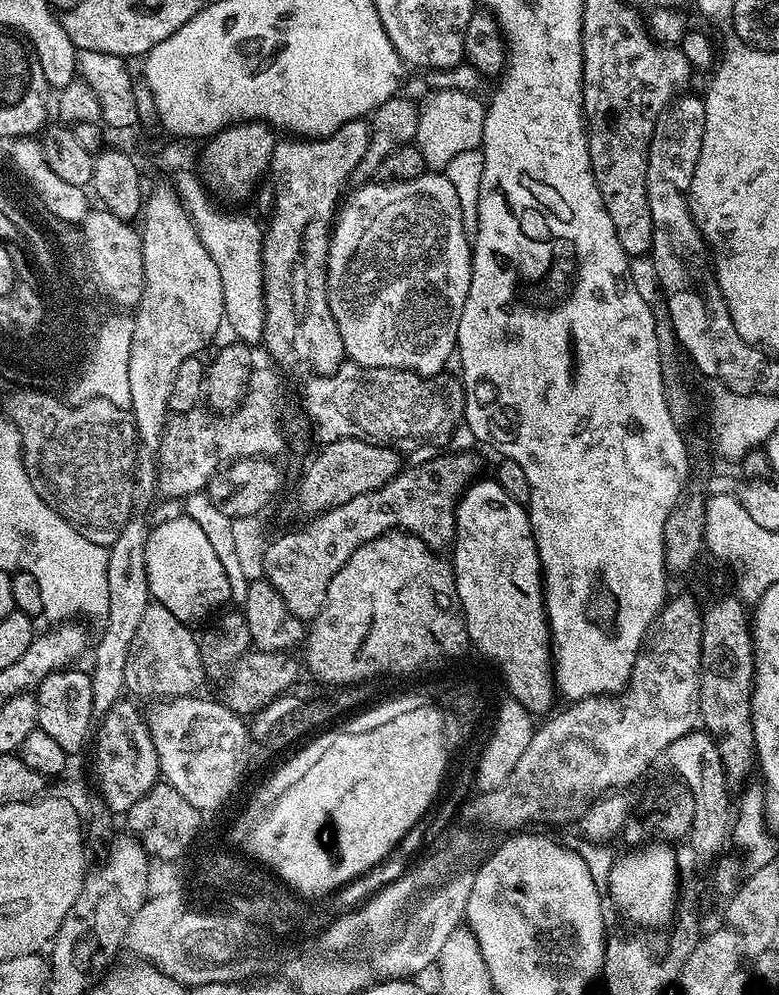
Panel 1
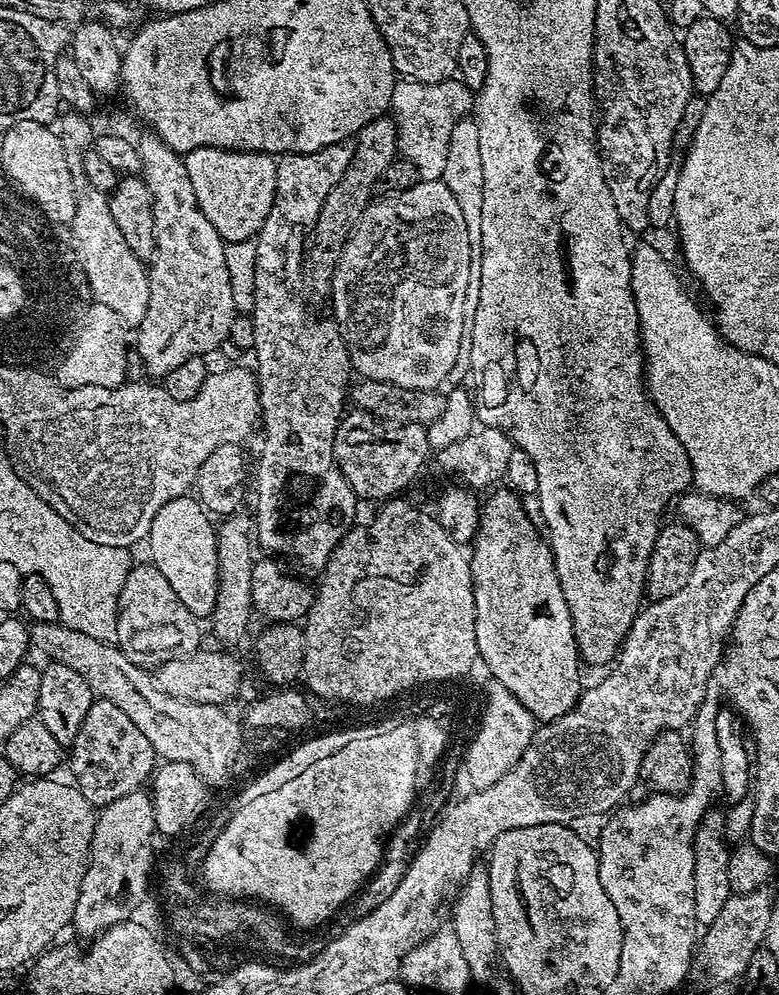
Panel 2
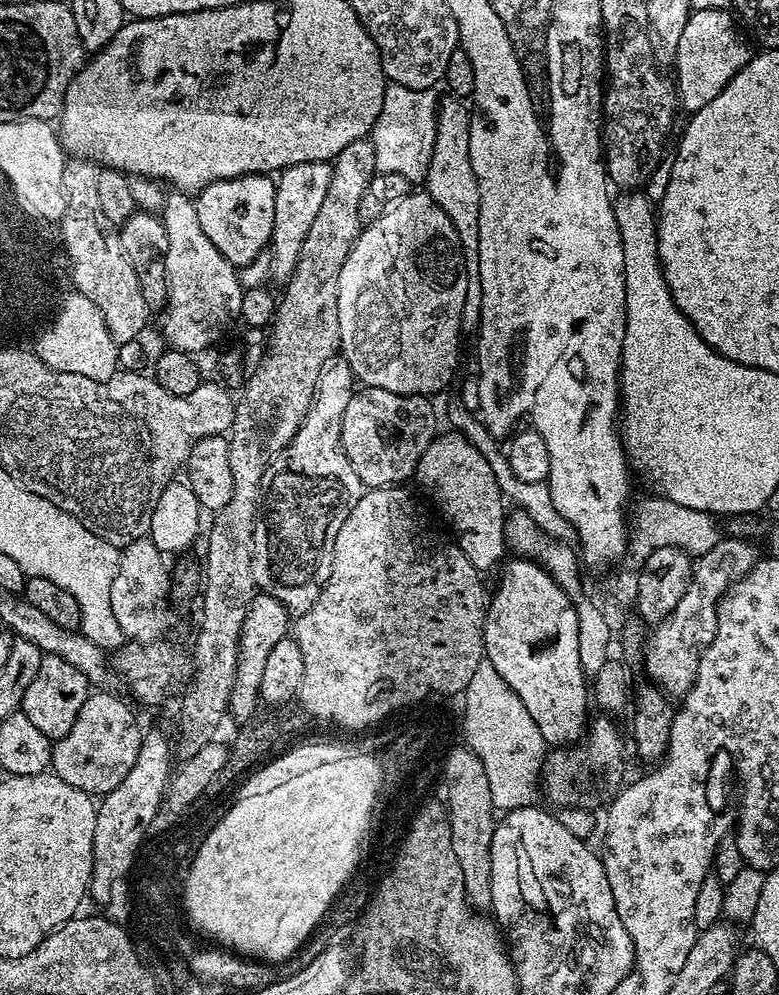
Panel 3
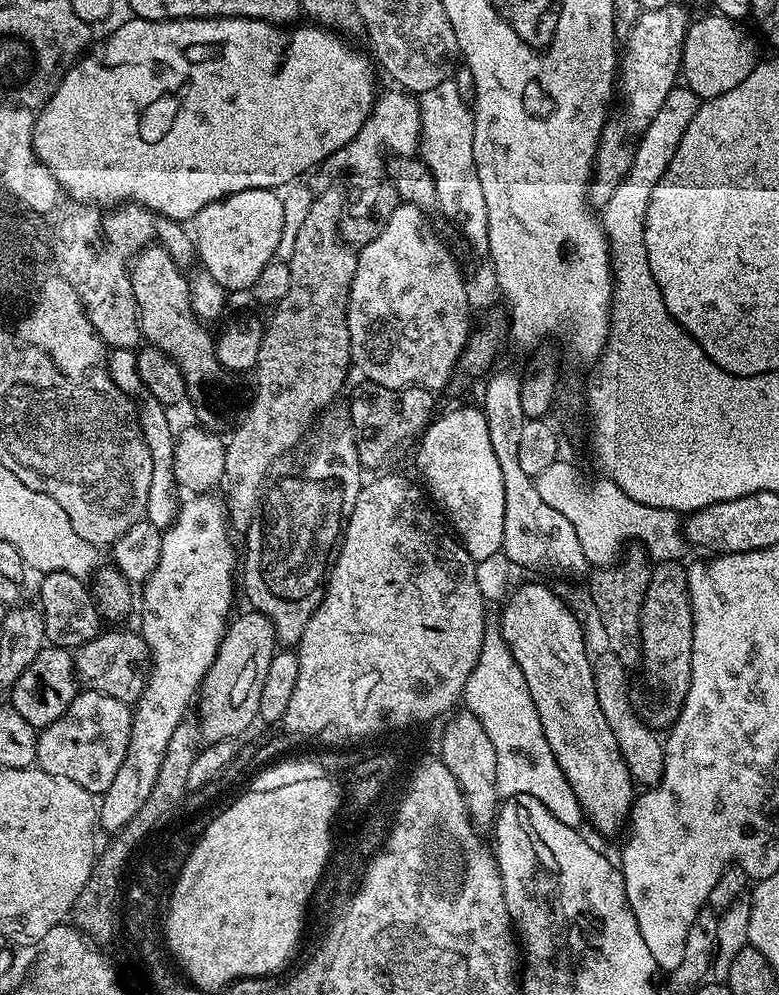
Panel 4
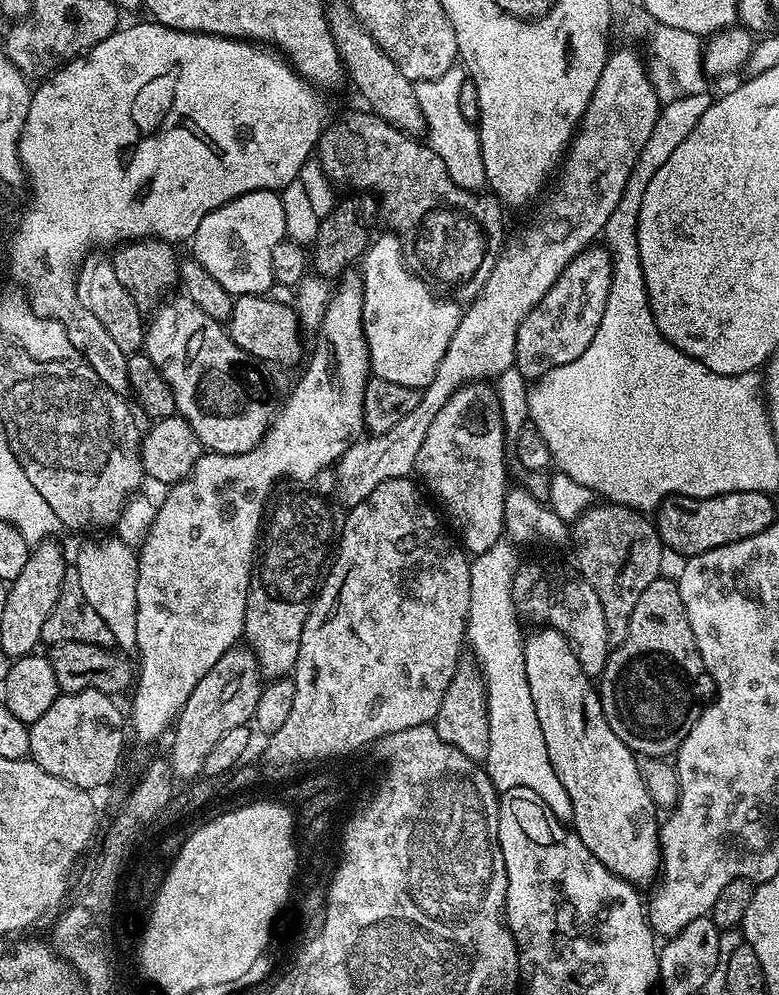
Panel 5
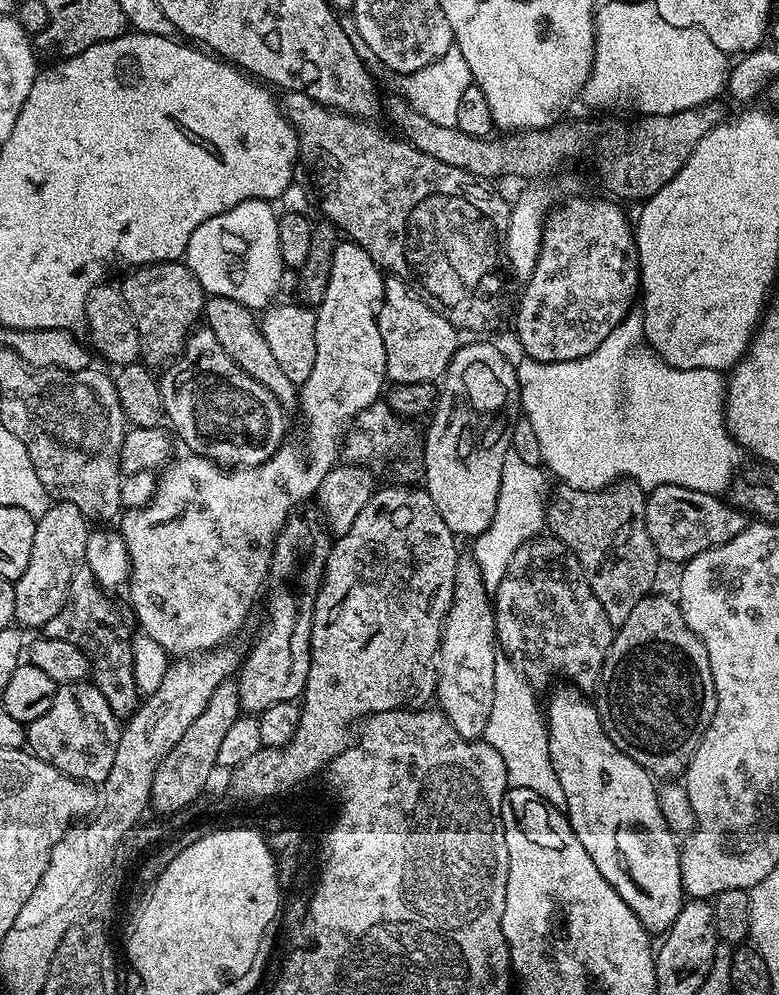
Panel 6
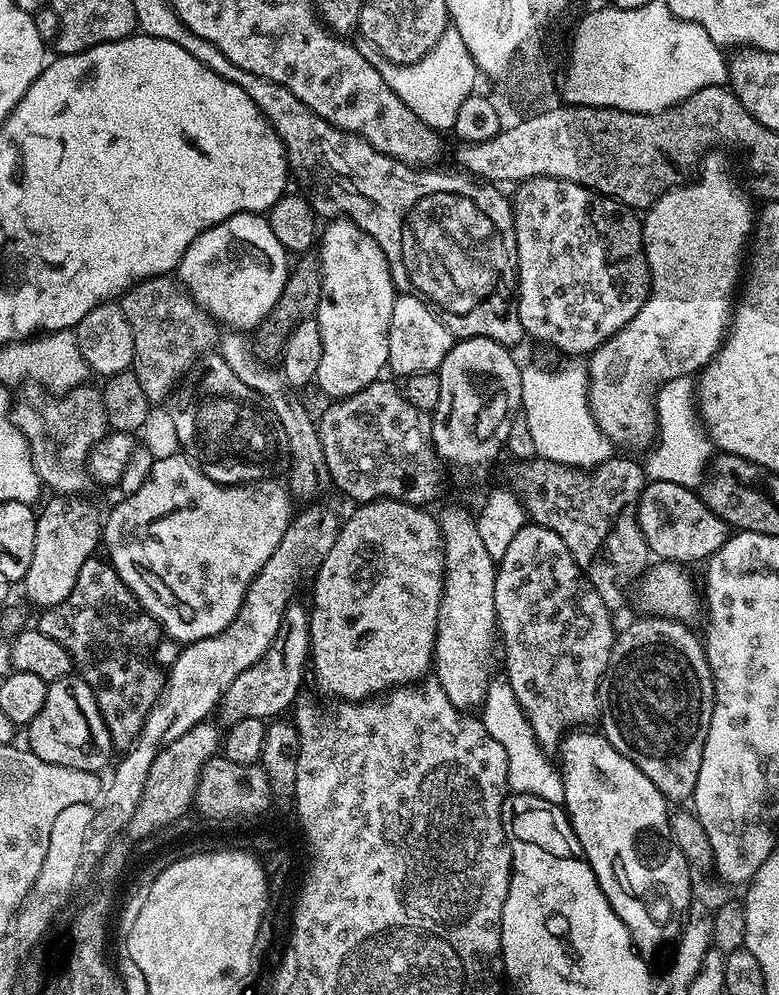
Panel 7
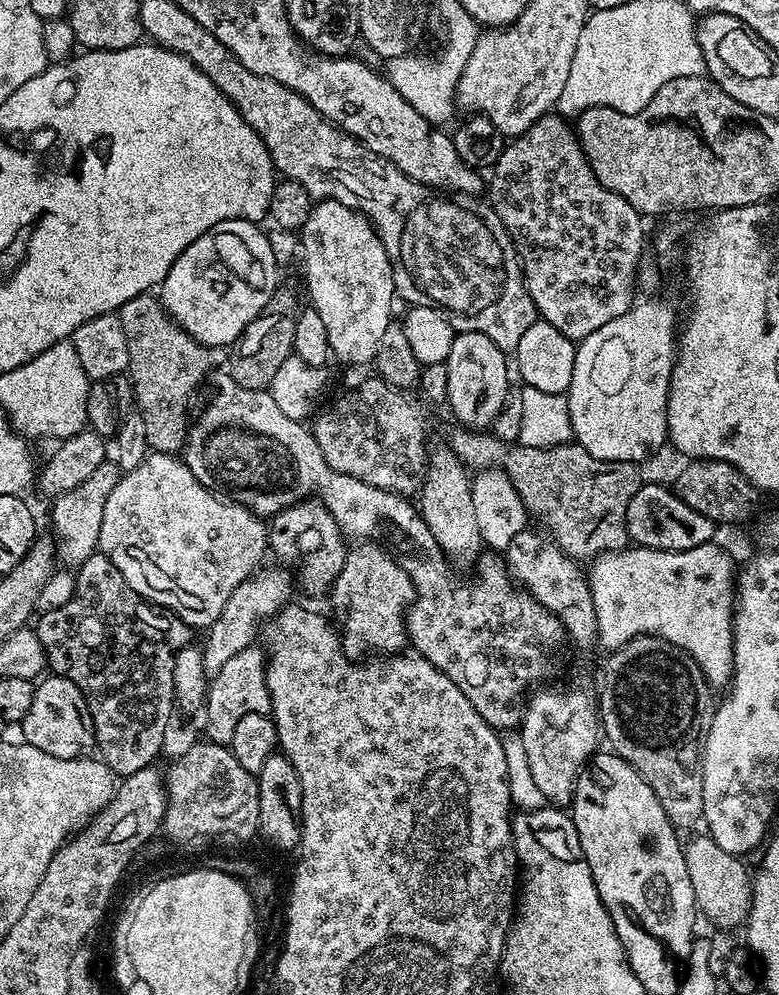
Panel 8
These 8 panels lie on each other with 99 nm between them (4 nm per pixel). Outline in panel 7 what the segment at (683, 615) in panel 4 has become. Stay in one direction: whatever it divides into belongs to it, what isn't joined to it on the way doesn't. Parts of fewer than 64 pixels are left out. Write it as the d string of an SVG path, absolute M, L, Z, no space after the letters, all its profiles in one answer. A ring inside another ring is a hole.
M645 615L640 619L644 620L634 621L621 636L619 633L612 641L610 662L606 666L603 678L600 680L600 714L598 724L601 724L599 727L602 729L602 735L611 742L614 750L618 750L618 754L630 758L630 762L634 762L634 766L638 766L638 770L642 770L642 774L646 774L646 778L650 778L650 782L654 782L654 786L658 786L658 790L663 794L665 800L669 802L685 800L685 802L688 802L691 801L692 791L696 789L696 783L698 782L698 774L702 766L702 750L706 746L706 738L710 730L710 718L712 717L714 702L716 701L712 671L708 665L708 653L701 637L699 640L688 629L691 627L687 623L679 620L668 620L664 616Z

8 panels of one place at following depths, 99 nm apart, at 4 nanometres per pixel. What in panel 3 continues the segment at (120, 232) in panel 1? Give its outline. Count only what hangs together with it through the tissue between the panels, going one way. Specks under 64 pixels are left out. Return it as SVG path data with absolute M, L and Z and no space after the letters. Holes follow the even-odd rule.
M72 158L65 163L62 170L62 186L70 201L66 206L70 214L65 216L64 237L74 261L77 283L88 293L90 302L94 302L94 306L102 310L106 330L110 330L117 345L122 345L131 340L141 339L140 331L148 324L150 309L146 298L142 298L138 274L134 274L134 266L130 266L120 245L117 225L108 220L106 214L102 214L102 176L96 171L97 165L92 160Z

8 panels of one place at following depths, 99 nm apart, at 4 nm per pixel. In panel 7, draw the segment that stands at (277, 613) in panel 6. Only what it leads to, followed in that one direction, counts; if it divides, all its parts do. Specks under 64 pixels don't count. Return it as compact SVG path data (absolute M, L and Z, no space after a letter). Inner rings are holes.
M294 602L286 610L282 618L282 626L278 626L278 634L274 642L266 650L266 654L254 666L242 670L234 682L224 691L218 705L219 723L225 729L229 729L236 723L246 718L267 721L281 715L283 708L291 709L292 702L300 688L300 682L304 678L304 664L310 660L310 645L308 643L308 617L309 609Z

